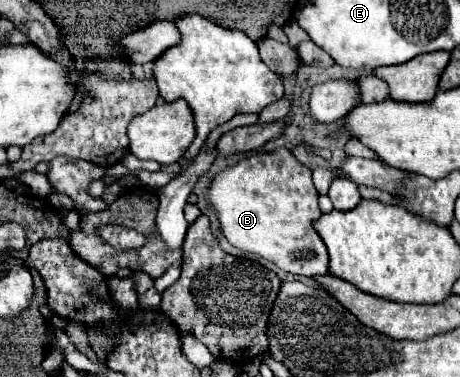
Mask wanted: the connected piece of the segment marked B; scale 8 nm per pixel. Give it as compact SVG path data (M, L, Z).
M280 147L274 153L258 153L248 159L242 159L236 167L222 171L208 189L210 203L216 209L216 217L220 219L222 231L226 239L242 249L252 251L272 263L276 263L282 271L294 275L326 275L328 273L328 253L320 235L314 231L312 223L322 215L318 209L318 191L312 183L312 171L300 165L294 155Z

